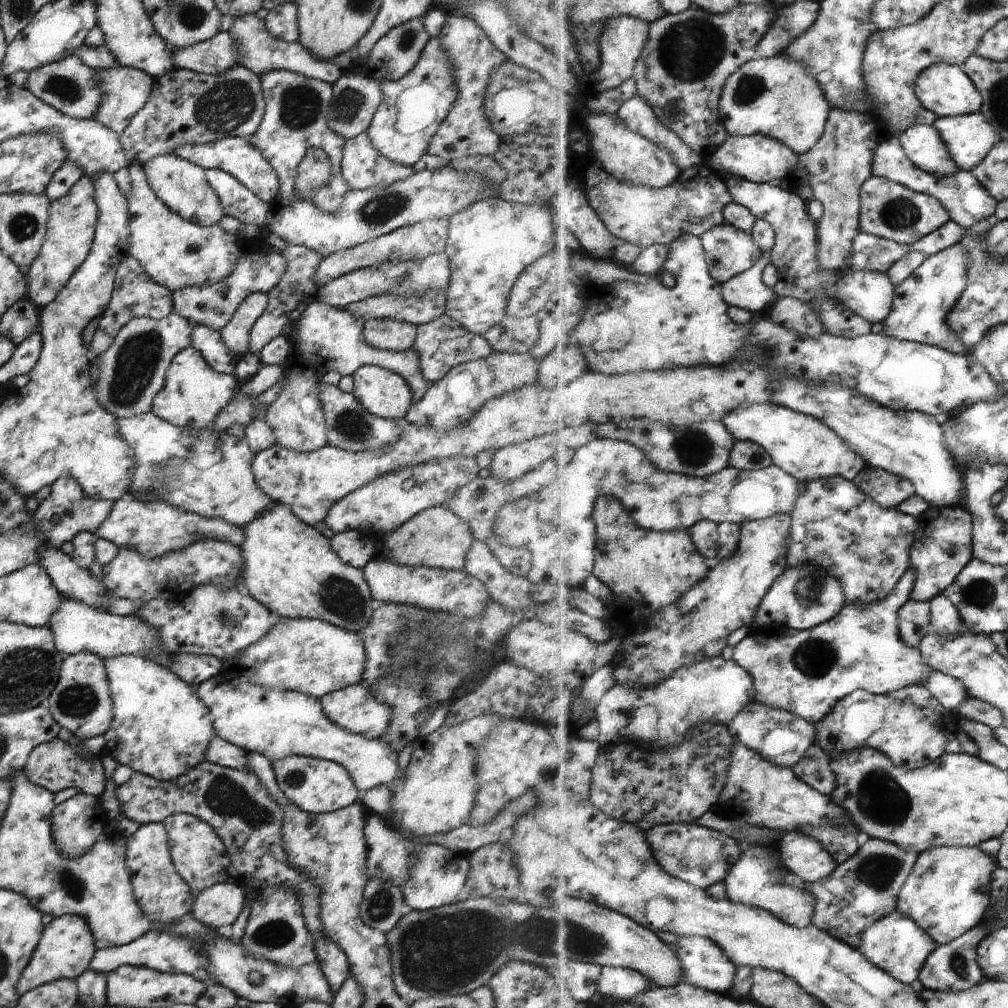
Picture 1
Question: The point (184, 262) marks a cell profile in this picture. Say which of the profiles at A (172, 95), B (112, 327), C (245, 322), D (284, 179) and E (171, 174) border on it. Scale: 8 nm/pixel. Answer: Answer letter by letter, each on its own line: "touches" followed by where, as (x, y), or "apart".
A: touches (134, 163)
B: touches (147, 275)
C: apart
D: apart
E: touches (168, 207)

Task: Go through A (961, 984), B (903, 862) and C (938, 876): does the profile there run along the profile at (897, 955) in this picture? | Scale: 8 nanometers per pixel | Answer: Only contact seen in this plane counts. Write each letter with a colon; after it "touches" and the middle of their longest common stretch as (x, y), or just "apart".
A: touches (927, 961)
B: touches (873, 924)
C: touches (920, 926)

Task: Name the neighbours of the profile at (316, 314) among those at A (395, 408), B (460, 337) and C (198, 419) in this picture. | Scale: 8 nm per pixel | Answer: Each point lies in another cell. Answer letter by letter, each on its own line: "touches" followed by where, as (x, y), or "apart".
A: touches (390, 371)
B: touches (418, 366)
C: apart

